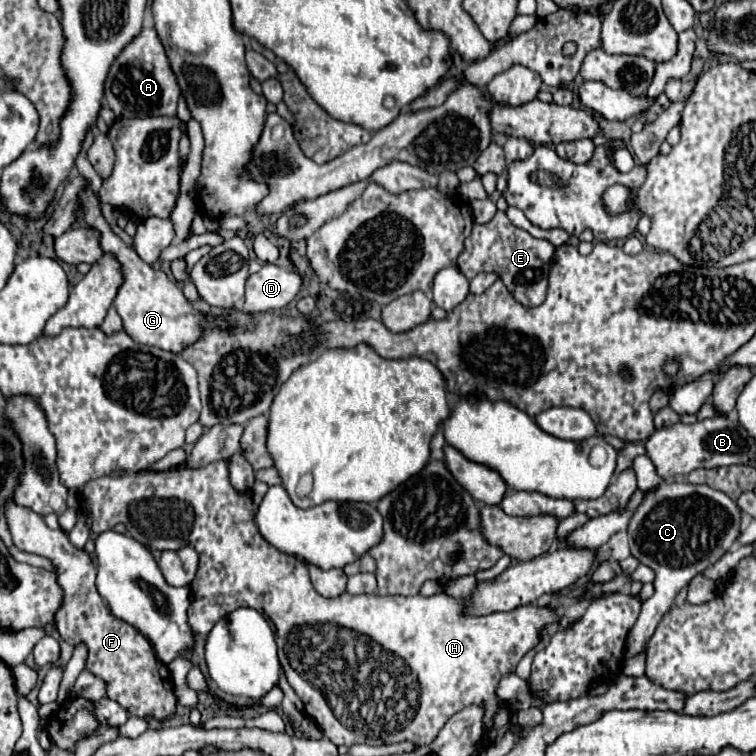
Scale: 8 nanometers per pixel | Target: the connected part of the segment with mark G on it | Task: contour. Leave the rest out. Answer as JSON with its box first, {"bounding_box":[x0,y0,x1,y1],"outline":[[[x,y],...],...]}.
{"bounding_box":[79,185,227,353],"outline":[[[87,185],[81,193],[79,193],[79,209],[83,211],[83,221],[99,231],[99,243],[101,249],[109,255],[113,255],[119,265],[121,265],[121,275],[123,275],[123,283],[119,285],[117,291],[117,311],[123,319],[123,329],[137,341],[143,345],[155,345],[159,349],[171,351],[171,353],[181,353],[183,347],[195,343],[199,339],[199,335],[203,333],[205,327],[213,327],[213,325],[227,325],[227,323],[217,323],[211,319],[201,317],[201,313],[197,309],[191,307],[191,303],[185,299],[185,295],[179,289],[179,283],[169,279],[163,271],[153,269],[151,265],[143,263],[139,259],[139,255],[127,247],[111,229],[111,225],[105,221],[101,207],[99,207],[99,197],[93,193],[91,185]]]}

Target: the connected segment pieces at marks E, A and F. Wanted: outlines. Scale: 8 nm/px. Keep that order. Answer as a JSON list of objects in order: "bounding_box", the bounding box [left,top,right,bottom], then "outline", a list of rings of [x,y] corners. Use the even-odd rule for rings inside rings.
[{"bounding_box":[457,211,555,307],"outline":[[[497,211],[491,221],[473,225],[471,235],[465,239],[465,247],[459,253],[457,267],[467,279],[473,279],[477,273],[495,271],[521,305],[537,307],[539,303],[543,303],[547,293],[547,275],[553,253],[555,247],[549,241],[531,237],[527,231],[515,227],[503,211]]]},{"bounding_box":[105,29,179,117],"outline":[[[143,29],[113,61],[105,79],[105,103],[117,117],[145,117],[145,115],[167,115],[175,117],[179,101],[179,85],[169,67],[165,49],[155,29]]]},{"bounding_box":[5,501,177,721],"outline":[[[11,501],[5,503],[5,515],[17,549],[43,555],[51,559],[53,565],[57,567],[57,579],[59,585],[63,587],[63,605],[55,613],[55,625],[67,643],[77,645],[83,641],[87,645],[89,649],[87,669],[107,683],[107,697],[117,701],[131,715],[137,717],[153,717],[161,721],[167,715],[171,715],[177,703],[173,691],[173,679],[161,675],[151,641],[129,623],[111,615],[105,601],[95,589],[97,567],[91,561],[91,557],[85,551],[75,549],[69,543],[65,531],[49,529],[43,517],[31,511],[29,507]]]}]

